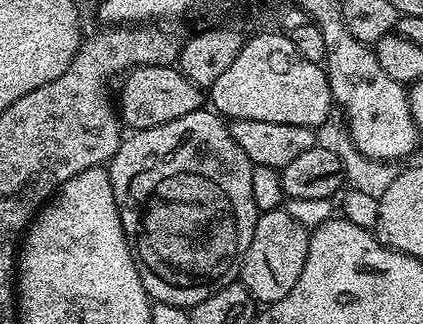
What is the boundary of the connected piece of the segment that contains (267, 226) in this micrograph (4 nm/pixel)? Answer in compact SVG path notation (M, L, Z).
M282 207L259 213L259 221L253 230L253 242L245 254L241 283L249 290L251 297L260 305L276 304L297 282L309 254L309 230L297 222Z

